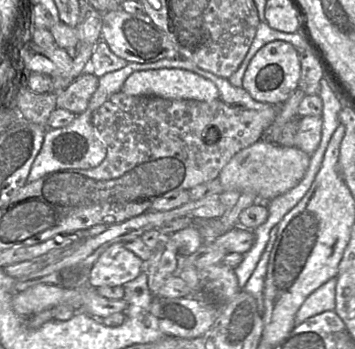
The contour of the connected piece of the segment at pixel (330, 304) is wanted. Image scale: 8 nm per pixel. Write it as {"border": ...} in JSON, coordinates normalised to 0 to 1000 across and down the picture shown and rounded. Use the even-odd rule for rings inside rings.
{"border":[[[946,794],[930,799],[854,865],[831,905],[831,931],[918,891],[941,891],[946,874]]]}

